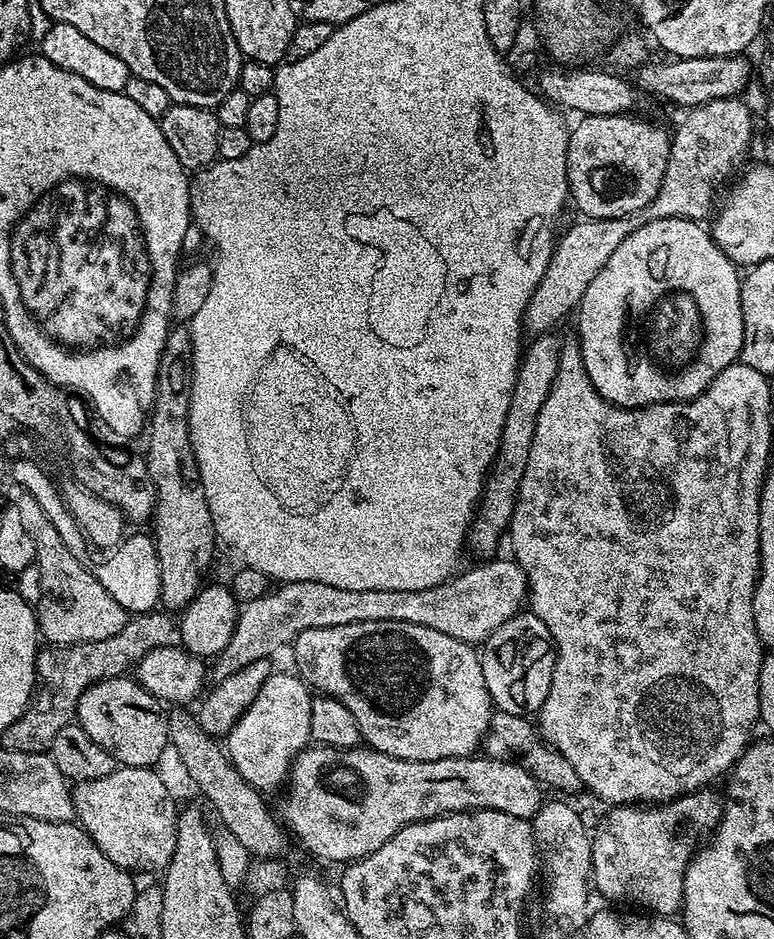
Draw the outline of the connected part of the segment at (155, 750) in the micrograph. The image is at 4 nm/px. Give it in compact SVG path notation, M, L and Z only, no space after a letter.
M127 675L99 680L82 694L76 707L76 720L116 759L117 765L125 768L152 768L162 748L169 744L168 717L162 711L161 701L150 695L140 681Z

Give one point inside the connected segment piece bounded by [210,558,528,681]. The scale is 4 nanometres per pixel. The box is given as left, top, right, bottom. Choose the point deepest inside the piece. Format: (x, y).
(469, 607)

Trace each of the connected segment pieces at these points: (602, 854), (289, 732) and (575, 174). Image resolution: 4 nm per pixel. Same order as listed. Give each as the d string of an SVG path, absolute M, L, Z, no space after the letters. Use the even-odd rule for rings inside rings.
M697 790L687 792L664 804L637 806L622 804L607 809L608 813L600 820L596 833L591 833L592 870L591 883L608 900L617 900L620 906L637 904L637 909L648 914L675 917L681 911L684 902L684 875L688 863L696 855L705 838L711 837L720 822L720 814L724 810L721 793Z
M273 671L272 676L262 682L258 698L250 702L242 718L238 718L226 734L227 756L242 778L264 794L274 791L289 779L296 755L309 747L312 740L310 706L313 693L299 675L289 672Z
M636 115L584 116L571 125L566 150L568 191L581 217L632 216L658 194L668 169L670 132Z

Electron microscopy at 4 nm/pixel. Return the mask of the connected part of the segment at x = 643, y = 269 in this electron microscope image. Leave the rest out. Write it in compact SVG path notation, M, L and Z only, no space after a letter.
M658 218L654 222L646 222L642 226L638 226L638 230L634 230L634 234L627 236L622 242L622 246L618 246L618 250L614 250L614 254L610 254L606 266L602 266L602 270L598 270L598 278L594 278L594 282L590 282L590 286L586 286L586 294L582 294L579 309L574 316L576 332L580 335L578 343L582 362L586 366L586 374L590 378L590 382L594 382L594 390L598 390L598 394L602 394L602 398L618 405L619 408L635 408L637 410L648 408L652 404L679 404L681 400L693 400L694 397L701 396L710 386L710 382L714 382L714 378L718 378L718 374L722 374L722 370L726 370L726 366L740 360L742 338L744 337L742 302L740 301L741 279L742 276L737 265L733 264L730 258L726 258L726 254L722 254L722 250L712 240L711 231L703 223L682 218Z

